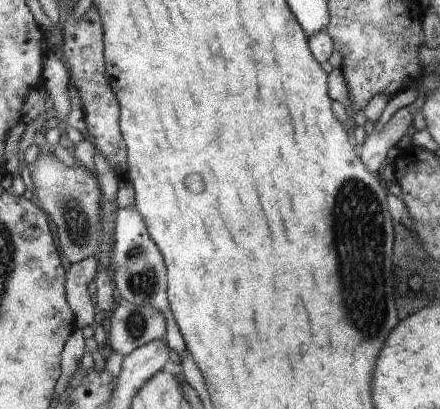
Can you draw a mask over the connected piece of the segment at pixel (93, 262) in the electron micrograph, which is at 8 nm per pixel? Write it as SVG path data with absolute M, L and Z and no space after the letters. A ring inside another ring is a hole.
M95 256L73 263L66 271L66 301L73 311L77 329L94 323L96 311L88 292L88 283L94 281L99 268L98 258Z

